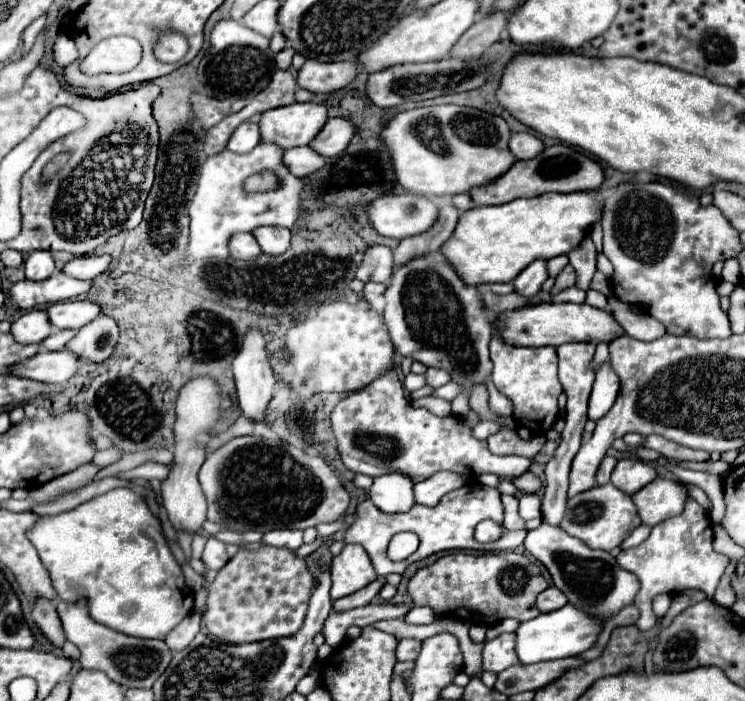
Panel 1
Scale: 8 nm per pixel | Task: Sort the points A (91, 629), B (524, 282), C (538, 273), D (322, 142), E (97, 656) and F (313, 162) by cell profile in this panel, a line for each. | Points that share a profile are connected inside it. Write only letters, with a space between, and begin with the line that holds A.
A E
B C
D
F

